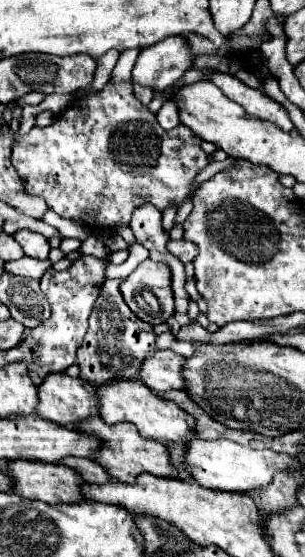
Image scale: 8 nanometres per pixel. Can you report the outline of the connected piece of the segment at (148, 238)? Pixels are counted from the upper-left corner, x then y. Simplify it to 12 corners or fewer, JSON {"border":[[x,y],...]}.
{"border":[[153,204],[133,210],[129,228],[151,260],[171,268],[175,318],[181,326],[189,296],[183,264],[165,248],[169,234]]}

